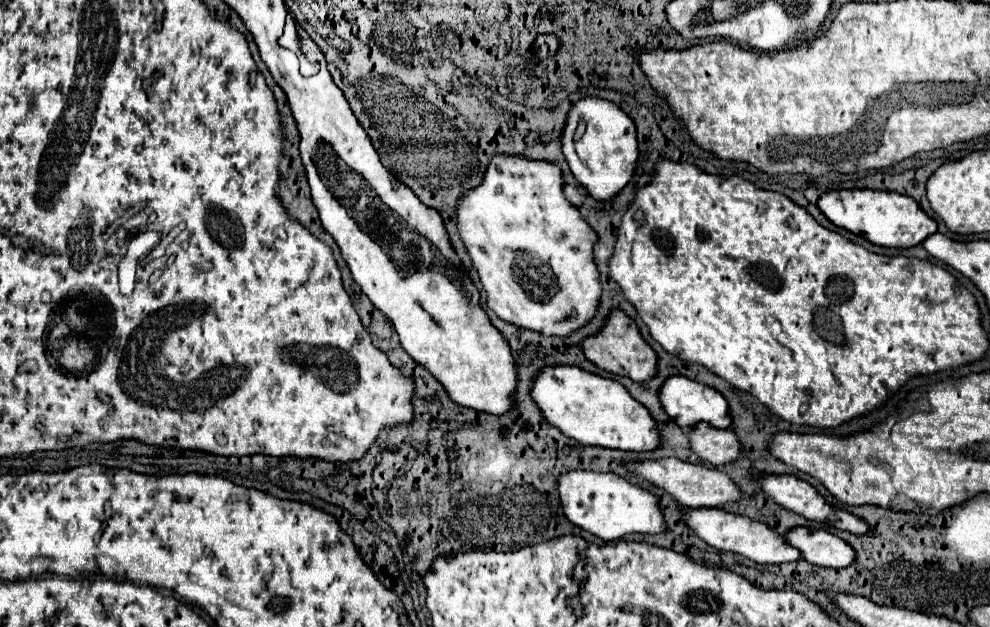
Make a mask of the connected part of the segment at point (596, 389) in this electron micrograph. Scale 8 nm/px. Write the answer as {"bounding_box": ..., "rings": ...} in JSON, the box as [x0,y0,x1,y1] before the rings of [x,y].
{"bounding_box":[531,366,661,452],"rings":[[[547,366],[537,374],[531,396],[539,404],[547,422],[585,446],[627,452],[651,452],[661,446],[661,434],[659,428],[655,428],[657,424],[651,412],[631,398],[631,394],[615,380],[583,372],[575,366]]]}

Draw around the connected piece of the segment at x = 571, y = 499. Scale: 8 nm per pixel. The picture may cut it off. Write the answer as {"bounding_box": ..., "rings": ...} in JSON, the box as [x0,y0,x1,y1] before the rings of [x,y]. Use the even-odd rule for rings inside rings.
{"bounding_box":[559,470,667,542],"rings":[[[571,470],[559,478],[559,496],[563,512],[569,522],[599,536],[605,542],[619,540],[625,534],[661,534],[667,532],[667,524],[655,494],[643,490],[637,484],[613,472],[587,472]]]}

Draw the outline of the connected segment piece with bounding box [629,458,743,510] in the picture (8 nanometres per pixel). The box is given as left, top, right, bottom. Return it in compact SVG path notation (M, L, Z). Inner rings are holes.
M661 458L661 460L645 460L637 464L629 464L629 470L643 476L647 482L663 488L669 492L679 504L687 506L689 510L699 510L699 508L723 508L727 502L739 502L743 492L741 488L721 470L717 468L707 468L701 464L691 464L683 462L679 458Z

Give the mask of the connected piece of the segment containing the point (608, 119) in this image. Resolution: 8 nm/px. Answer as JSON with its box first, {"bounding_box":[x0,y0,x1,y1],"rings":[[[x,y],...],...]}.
{"bounding_box":[563,98,637,200],"rings":[[[583,98],[569,112],[567,128],[563,130],[563,154],[577,182],[595,200],[613,200],[631,182],[637,168],[635,124],[617,104],[601,98]]]}

